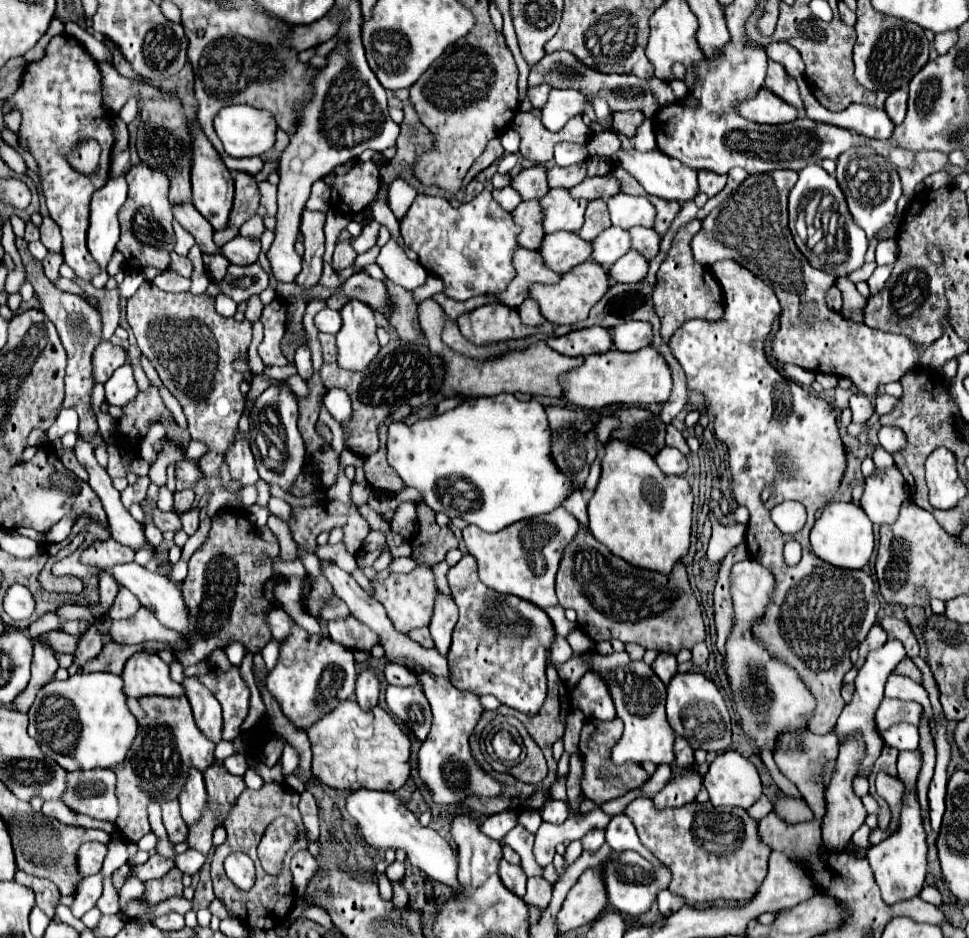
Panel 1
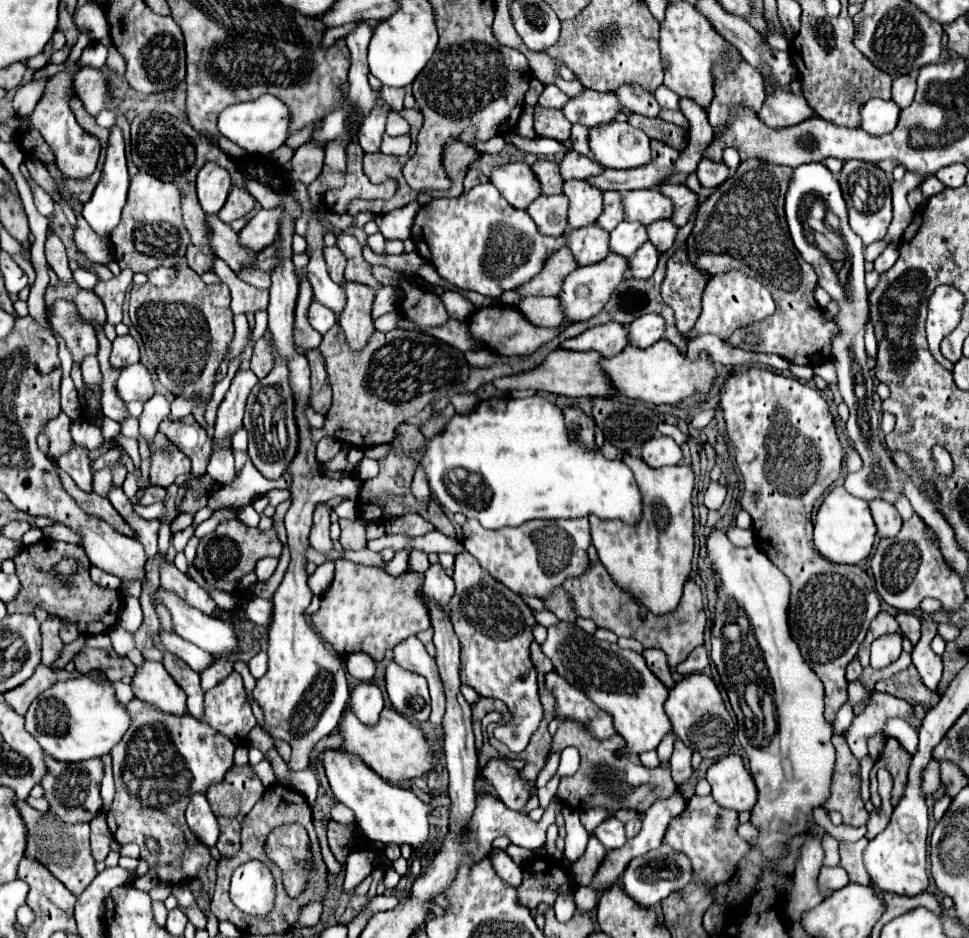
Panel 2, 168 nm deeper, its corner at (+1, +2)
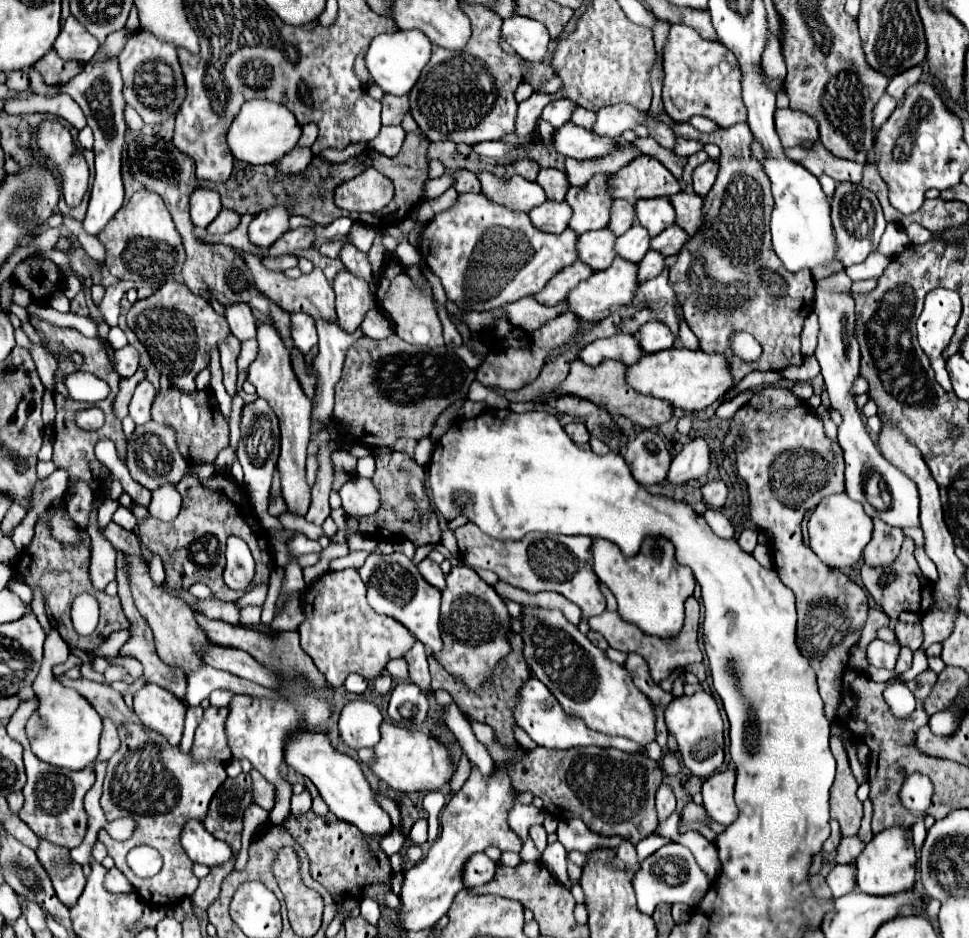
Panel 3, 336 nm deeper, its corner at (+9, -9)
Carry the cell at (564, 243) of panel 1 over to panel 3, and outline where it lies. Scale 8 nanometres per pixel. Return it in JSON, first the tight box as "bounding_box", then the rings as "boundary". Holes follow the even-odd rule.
{"bounding_box":[576,229,616,271],"boundary":[[[610,229],[588,231],[578,237],[578,245],[576,245],[578,259],[586,263],[592,271],[606,269],[616,257],[614,241],[616,241],[616,235]]]}

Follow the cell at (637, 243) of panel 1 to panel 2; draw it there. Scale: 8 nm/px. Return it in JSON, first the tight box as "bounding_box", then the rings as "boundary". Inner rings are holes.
{"bounding_box":[648,220,678,252],"boundary":[[[656,220],[648,226],[650,242],[656,244],[656,248],[660,248],[660,252],[666,252],[672,248],[676,234],[678,234],[678,226],[674,226],[672,220]]]}

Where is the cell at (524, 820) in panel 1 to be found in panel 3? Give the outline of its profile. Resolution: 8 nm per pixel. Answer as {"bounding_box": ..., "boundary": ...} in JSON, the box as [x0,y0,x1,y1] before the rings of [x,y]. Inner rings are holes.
{"bounding_box":[530,825,546,851],"boundary":[[[532,825],[530,827],[530,837],[536,843],[538,851],[544,851],[546,849],[546,831],[544,831],[542,825]]]}

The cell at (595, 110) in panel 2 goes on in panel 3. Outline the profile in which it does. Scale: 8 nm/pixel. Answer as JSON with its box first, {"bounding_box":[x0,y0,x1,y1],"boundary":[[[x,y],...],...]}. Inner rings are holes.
{"bounding_box":[592,103,650,135],"boundary":[[[628,103],[602,107],[596,113],[596,123],[592,131],[598,135],[622,135],[626,129],[634,129],[636,125],[640,125],[640,119],[644,119],[644,115],[650,117],[650,113],[642,113]]]}

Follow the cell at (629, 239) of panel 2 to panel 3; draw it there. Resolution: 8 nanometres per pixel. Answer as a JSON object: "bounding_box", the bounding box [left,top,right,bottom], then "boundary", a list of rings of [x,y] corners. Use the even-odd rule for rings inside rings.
{"bounding_box":[614,225,650,263],"boundary":[[[632,225],[624,235],[620,235],[616,239],[614,251],[618,257],[632,261],[632,263],[640,263],[640,259],[644,257],[644,253],[650,249],[650,235],[642,225]]]}

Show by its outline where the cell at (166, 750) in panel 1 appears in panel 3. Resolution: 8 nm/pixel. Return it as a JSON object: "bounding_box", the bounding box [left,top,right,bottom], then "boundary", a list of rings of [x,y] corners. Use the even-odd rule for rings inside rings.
{"bounding_box":[58,677,226,905],"boundary":[[[68,677],[58,679],[62,685],[72,687],[80,695],[84,695],[100,715],[110,715],[118,725],[120,749],[108,761],[108,773],[104,779],[104,793],[100,803],[108,821],[130,817],[136,821],[136,831],[126,841],[114,841],[106,831],[100,831],[98,839],[106,845],[108,855],[114,859],[116,867],[126,875],[126,879],[134,885],[136,893],[146,905],[174,905],[184,897],[190,897],[198,887],[198,877],[192,873],[192,861],[188,859],[186,851],[182,851],[180,831],[188,819],[204,819],[210,799],[226,779],[224,763],[220,763],[218,759],[210,759],[208,763],[194,763],[192,753],[184,753],[180,747],[172,747],[164,739],[164,735],[152,731],[150,727],[144,727],[138,715],[124,703],[122,695],[112,687],[104,687],[82,677],[76,681]],[[136,845],[150,845],[158,849],[164,859],[162,871],[152,879],[134,877],[126,863],[128,851]]]}

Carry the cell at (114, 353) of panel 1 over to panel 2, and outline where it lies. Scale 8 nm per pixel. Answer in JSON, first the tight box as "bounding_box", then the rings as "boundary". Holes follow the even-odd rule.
{"bounding_box":[110,334,140,368],"boundary":[[[128,334],[128,336],[116,336],[116,340],[112,342],[112,356],[110,356],[110,364],[114,368],[126,368],[130,364],[136,364],[140,360],[140,350],[136,340]]]}

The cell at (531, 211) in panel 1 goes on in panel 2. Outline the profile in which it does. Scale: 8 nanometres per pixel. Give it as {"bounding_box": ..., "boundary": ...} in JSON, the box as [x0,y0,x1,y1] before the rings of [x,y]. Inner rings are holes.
{"bounding_box":[528,196,568,236],"boundary":[[[540,196],[528,206],[530,218],[536,222],[540,234],[562,236],[568,230],[568,198],[560,196]]]}

